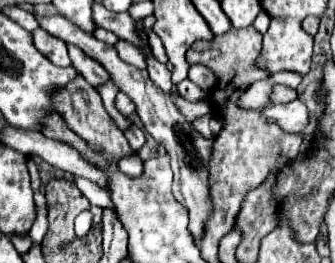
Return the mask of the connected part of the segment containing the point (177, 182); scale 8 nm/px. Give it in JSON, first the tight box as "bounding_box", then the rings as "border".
{"bounding_box":[36,16,212,242],"border":[[[36,16],[38,24],[48,30],[52,36],[76,44],[78,48],[82,48],[88,56],[92,56],[94,60],[98,60],[110,74],[112,82],[126,94],[132,98],[132,102],[136,104],[136,112],[146,128],[146,132],[156,138],[168,152],[170,162],[172,162],[172,170],[174,170],[174,184],[172,184],[172,194],[174,198],[188,210],[190,216],[190,224],[188,230],[192,234],[192,238],[196,242],[200,242],[200,238],[204,236],[204,222],[208,222],[208,214],[212,214],[212,198],[210,198],[210,184],[208,184],[208,162],[212,156],[212,142],[204,138],[200,132],[196,132],[186,118],[180,114],[180,110],[174,106],[170,94],[164,94],[150,78],[146,70],[140,70],[136,66],[130,66],[126,62],[120,60],[120,56],[116,54],[114,46],[108,46],[100,40],[96,40],[92,34],[80,30],[80,26],[76,26],[74,22],[68,22],[68,18],[64,16]]]}

